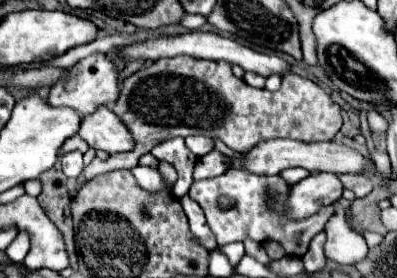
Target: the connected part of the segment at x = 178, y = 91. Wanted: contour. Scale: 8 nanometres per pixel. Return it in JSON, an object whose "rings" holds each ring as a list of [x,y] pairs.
{"rings":[[[193,56],[159,58],[157,62],[153,62],[153,66],[141,68],[139,72],[135,72],[127,80],[123,80],[121,96],[111,106],[111,110],[121,118],[121,122],[135,136],[135,150],[119,154],[119,156],[109,156],[107,160],[95,158],[83,170],[79,180],[75,180],[75,186],[71,186],[73,188],[71,198],[77,194],[77,190],[83,184],[87,184],[89,180],[93,180],[99,174],[105,174],[111,170],[121,170],[121,168],[127,168],[127,170],[135,168],[143,154],[151,152],[153,146],[157,146],[165,140],[171,140],[175,136],[183,136],[183,138],[191,136],[191,134],[209,136],[209,138],[217,138],[217,140],[225,142],[235,152],[249,152],[261,140],[271,140],[271,138],[291,138],[291,140],[299,140],[299,142],[333,140],[343,124],[341,106],[337,102],[333,102],[329,98],[329,94],[321,86],[311,82],[309,78],[303,78],[303,76],[297,76],[291,72],[291,74],[283,76],[281,88],[277,92],[269,92],[265,88],[259,90],[259,88],[253,88],[253,86],[245,84],[243,80],[239,80],[231,72],[231,66],[223,60],[215,62],[215,60],[201,60],[201,58],[193,58]]]}

